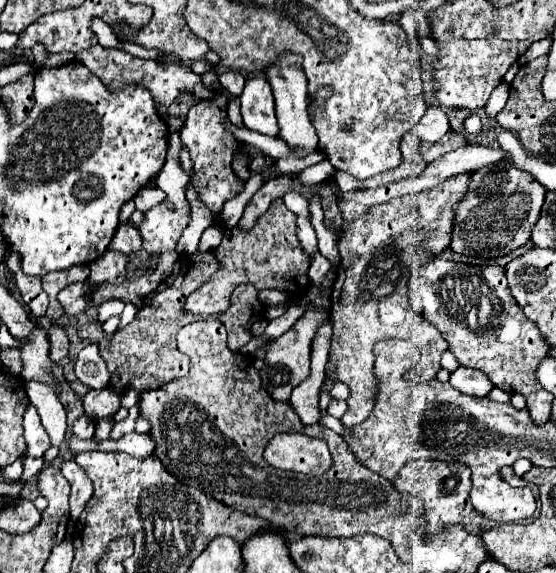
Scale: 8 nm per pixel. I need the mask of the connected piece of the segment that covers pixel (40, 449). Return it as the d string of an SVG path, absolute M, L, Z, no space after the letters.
M29 404L23 418L24 438L27 442L27 450L21 456L21 462L25 462L27 458L41 458L43 452L51 446L49 434L45 432L43 424L37 410L33 408L33 404Z

